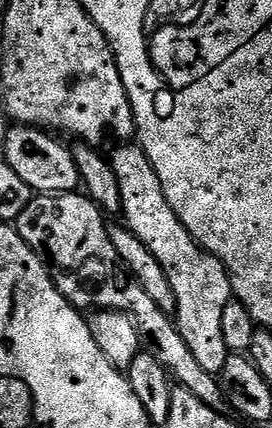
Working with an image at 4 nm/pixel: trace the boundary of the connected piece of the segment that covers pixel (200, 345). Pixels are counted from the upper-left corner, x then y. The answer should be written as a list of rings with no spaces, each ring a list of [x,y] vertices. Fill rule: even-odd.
[[[121,143],[116,146],[113,157],[108,158],[109,165],[119,175],[119,193],[123,195],[123,207],[120,214],[123,216],[124,224],[159,259],[159,267],[163,267],[163,275],[171,283],[171,291],[175,291],[175,303],[177,312],[175,324],[183,335],[183,343],[191,347],[191,355],[195,355],[195,363],[203,367],[203,371],[219,375],[225,370],[227,359],[231,356],[227,343],[223,343],[223,307],[233,297],[233,284],[229,281],[229,273],[225,265],[215,255],[211,255],[201,247],[196,239],[183,227],[179,215],[167,203],[167,195],[163,195],[163,187],[159,183],[159,175],[155,175],[155,167],[151,167],[151,159],[141,150],[140,144]]]

